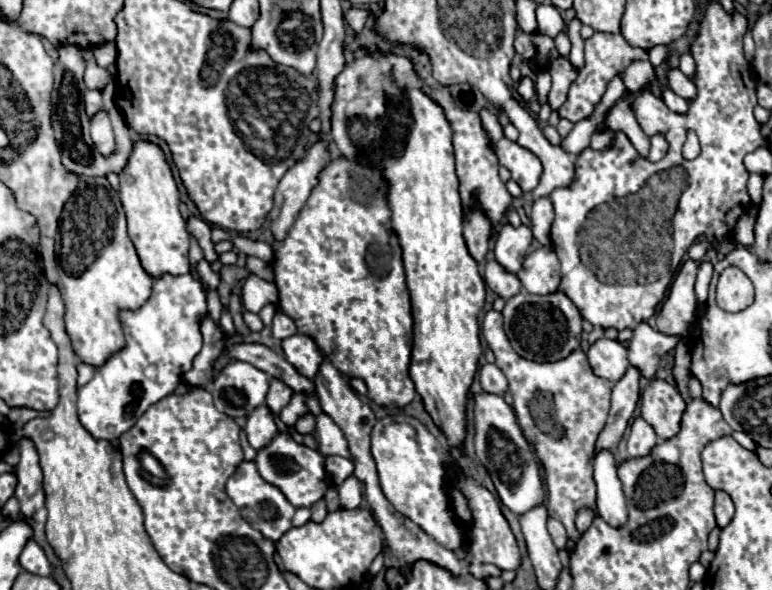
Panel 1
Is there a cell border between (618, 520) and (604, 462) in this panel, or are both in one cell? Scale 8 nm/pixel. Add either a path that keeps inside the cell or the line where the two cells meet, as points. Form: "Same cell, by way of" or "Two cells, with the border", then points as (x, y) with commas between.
Same cell, by way of (610, 491)

